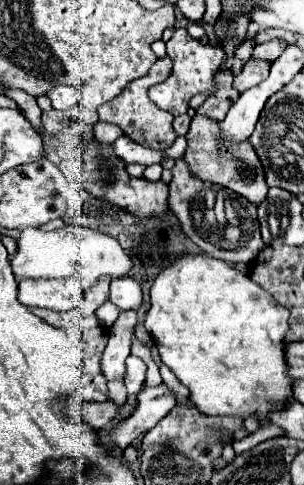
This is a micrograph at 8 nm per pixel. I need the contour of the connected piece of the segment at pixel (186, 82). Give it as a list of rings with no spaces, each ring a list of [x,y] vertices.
[[[177,28],[173,38],[167,42],[167,56],[173,60],[173,70],[165,82],[149,88],[149,98],[157,104],[157,108],[161,108],[173,116],[179,116],[179,114],[187,112],[189,100],[195,94],[199,94],[199,92],[209,94],[213,90],[213,76],[219,70],[219,66],[223,64],[225,52],[217,44],[201,44],[199,40],[191,38],[187,34],[187,30]]]

